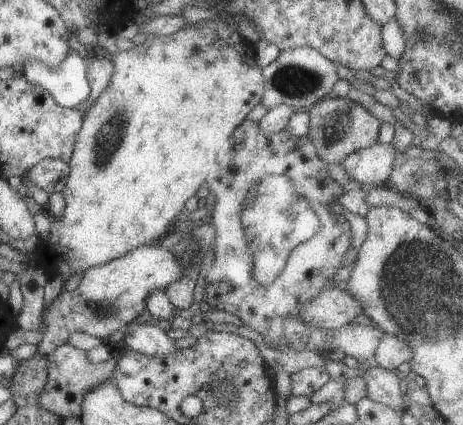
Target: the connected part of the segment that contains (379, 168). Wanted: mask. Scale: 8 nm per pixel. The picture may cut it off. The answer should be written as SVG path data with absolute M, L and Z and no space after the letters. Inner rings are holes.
M378 141L372 146L351 152L342 162L350 181L358 181L364 188L384 185L400 158L392 144Z

